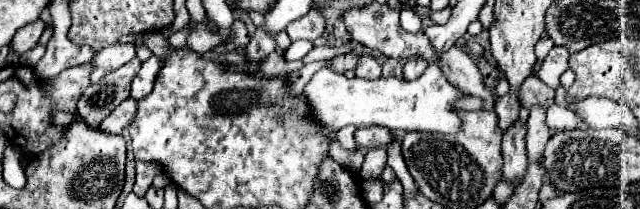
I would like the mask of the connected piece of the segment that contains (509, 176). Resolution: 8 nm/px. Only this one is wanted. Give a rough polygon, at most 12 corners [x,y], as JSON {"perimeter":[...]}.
{"perimeter":[[525,123],[503,135],[501,181],[521,185],[527,171]]}

